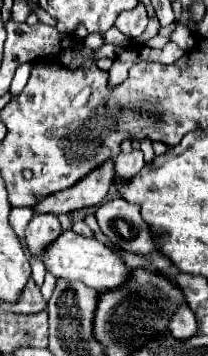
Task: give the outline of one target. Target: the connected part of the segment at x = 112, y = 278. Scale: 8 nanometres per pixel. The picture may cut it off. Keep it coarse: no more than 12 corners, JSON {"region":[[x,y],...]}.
{"region":[[65,230],[41,250],[55,278],[121,286],[129,266],[95,238]]}

